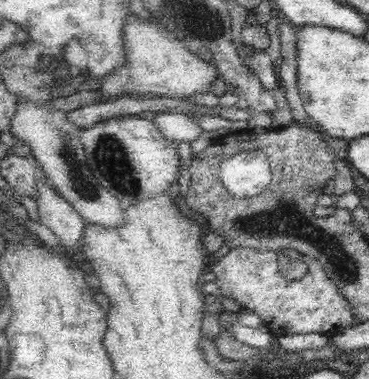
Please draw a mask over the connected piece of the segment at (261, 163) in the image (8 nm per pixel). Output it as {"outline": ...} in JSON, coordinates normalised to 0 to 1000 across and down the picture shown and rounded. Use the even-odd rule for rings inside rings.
{"outline":[[[669,396],[610,417],[591,459],[602,485],[642,522],[686,520],[734,478],[724,412],[702,396]]]}

